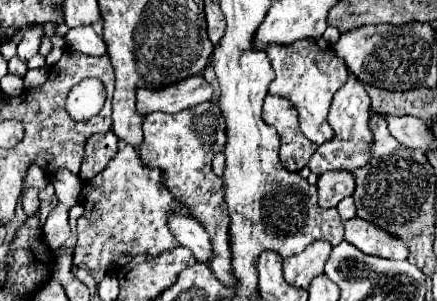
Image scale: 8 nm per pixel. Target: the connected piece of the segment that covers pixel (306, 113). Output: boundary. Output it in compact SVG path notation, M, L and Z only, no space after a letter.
M319 38L319 40L297 40L293 44L269 44L265 50L269 54L269 60L275 70L275 80L269 86L269 94L277 94L287 98L299 112L299 126L301 132L317 146L321 146L325 140L333 138L333 130L327 124L327 112L329 104L333 100L333 94L347 82L347 68L341 60L333 58L331 46Z

